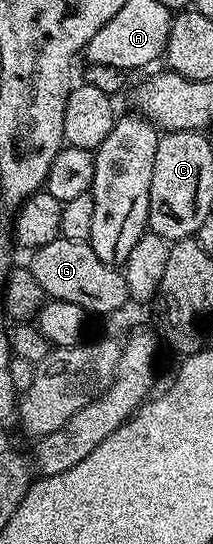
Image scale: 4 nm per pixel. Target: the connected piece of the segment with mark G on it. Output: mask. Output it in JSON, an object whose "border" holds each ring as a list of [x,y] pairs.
{"border":[[[56,239],[51,245],[43,245],[32,252],[33,260],[27,263],[29,272],[39,281],[49,299],[71,301],[86,313],[109,315],[130,302],[129,289],[124,274],[118,268],[107,265],[95,257],[95,249],[80,239]]]}

